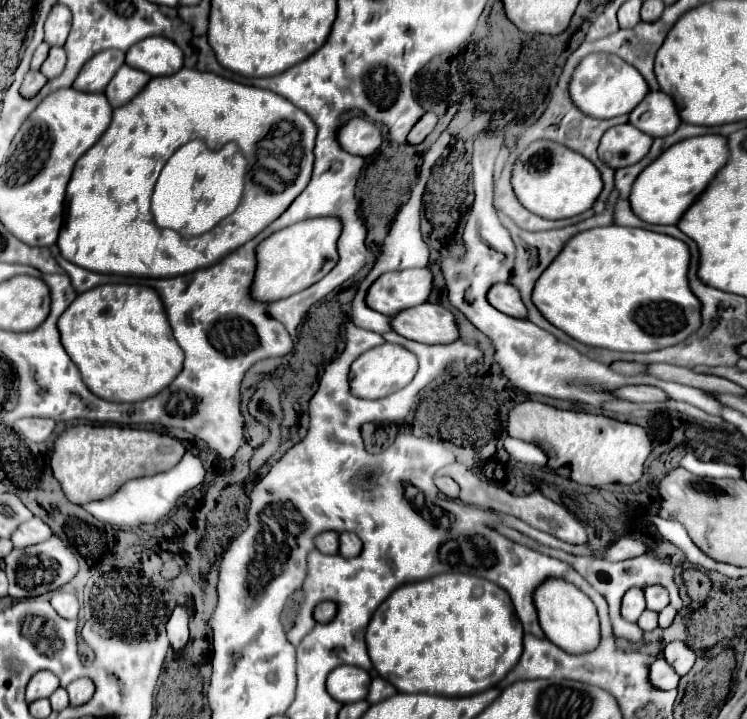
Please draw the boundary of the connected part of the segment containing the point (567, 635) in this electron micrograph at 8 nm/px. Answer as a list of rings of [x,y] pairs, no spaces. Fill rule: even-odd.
[[[550,579],[536,589],[534,603],[538,609],[538,619],[544,635],[560,649],[572,655],[584,655],[594,651],[600,645],[600,619],[596,605],[572,583],[564,583],[562,579]]]

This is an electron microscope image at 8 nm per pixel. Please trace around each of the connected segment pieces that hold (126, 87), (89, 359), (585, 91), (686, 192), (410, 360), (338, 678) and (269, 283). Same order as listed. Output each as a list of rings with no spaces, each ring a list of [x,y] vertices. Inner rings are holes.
[[[120,67],[120,71],[112,77],[112,83],[106,87],[106,97],[112,103],[112,107],[122,107],[130,103],[150,81],[152,77],[140,69],[134,67]]]
[[[100,285],[76,297],[76,303],[58,319],[62,345],[78,365],[84,383],[94,395],[106,401],[144,401],[168,387],[182,371],[184,351],[172,335],[160,295],[144,285]]]
[[[596,53],[588,55],[576,69],[572,81],[570,81],[570,97],[576,103],[580,111],[584,111],[590,117],[596,119],[612,119],[618,115],[628,115],[636,105],[648,95],[648,83],[636,71],[636,67],[624,63],[616,55],[608,53]]]
[[[700,135],[684,139],[666,149],[654,163],[650,163],[634,181],[630,203],[632,211],[654,225],[676,225],[694,201],[708,189],[720,167],[730,159],[728,139],[722,135]]]
[[[384,343],[378,345],[366,353],[362,353],[354,363],[350,371],[350,389],[356,397],[366,397],[366,399],[380,399],[386,397],[402,387],[406,387],[418,371],[418,357],[408,351],[406,347],[394,345],[394,343]]]
[[[340,665],[328,675],[326,689],[340,703],[354,703],[366,699],[370,681],[372,677],[368,671],[352,665]]]
[[[316,217],[294,223],[278,233],[272,233],[256,249],[258,269],[256,269],[256,287],[252,295],[260,301],[278,301],[290,297],[302,289],[308,289],[324,275],[328,275],[338,263],[338,237],[342,233],[342,221],[338,217]]]

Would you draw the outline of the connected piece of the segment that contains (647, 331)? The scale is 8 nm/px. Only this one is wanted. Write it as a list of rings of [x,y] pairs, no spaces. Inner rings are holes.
[[[596,227],[574,235],[564,245],[564,251],[552,261],[552,267],[540,275],[532,299],[552,325],[584,345],[646,353],[682,343],[702,325],[702,307],[690,289],[688,269],[690,249],[680,239],[636,227]]]

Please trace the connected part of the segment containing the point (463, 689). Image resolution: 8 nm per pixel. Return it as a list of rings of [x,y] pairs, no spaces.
[[[444,573],[398,587],[376,609],[366,631],[366,645],[378,675],[388,679],[400,693],[460,697],[486,691],[502,681],[520,661],[522,635],[522,623],[516,619],[512,601],[502,587],[474,575]]]

